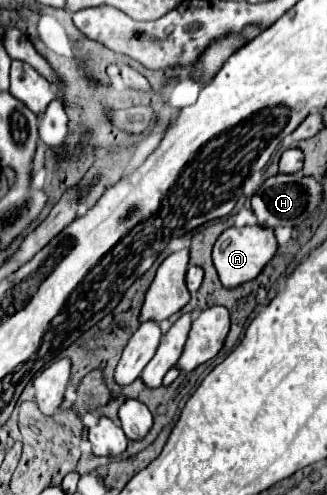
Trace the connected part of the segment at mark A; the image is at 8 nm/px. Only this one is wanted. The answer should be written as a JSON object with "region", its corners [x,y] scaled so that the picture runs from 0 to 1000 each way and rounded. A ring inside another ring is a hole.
{"region":[[[795,453],[740,457],[740,461],[709,457],[709,461],[685,465],[667,477],[667,485],[654,493],[654,509],[648,509],[654,537],[667,545],[667,558],[673,558],[679,574],[691,582],[716,582],[716,578],[734,578],[746,570],[771,566],[826,529],[826,521],[838,517],[844,501],[850,501],[850,489],[838,481],[838,469],[826,461],[795,457]]]}

